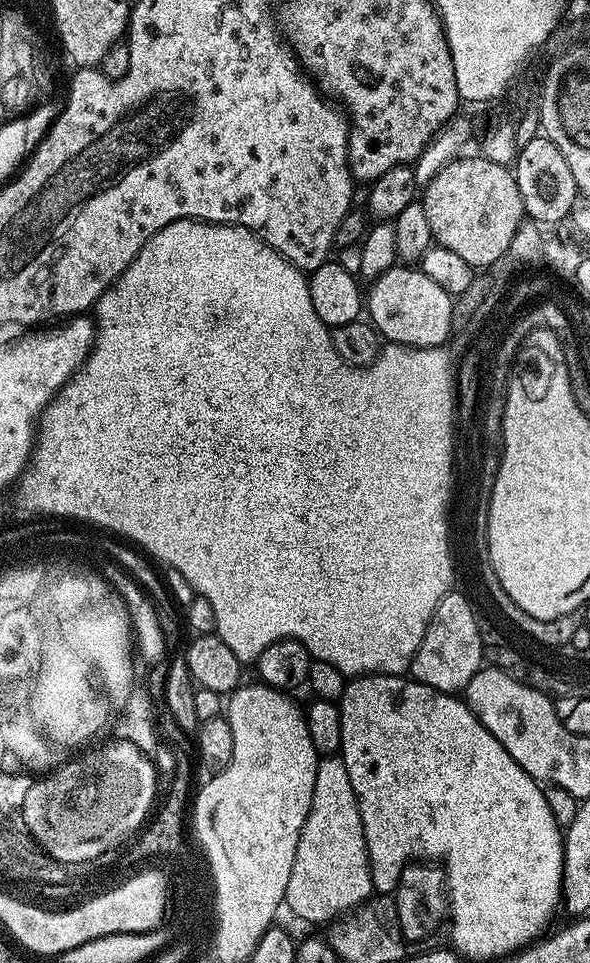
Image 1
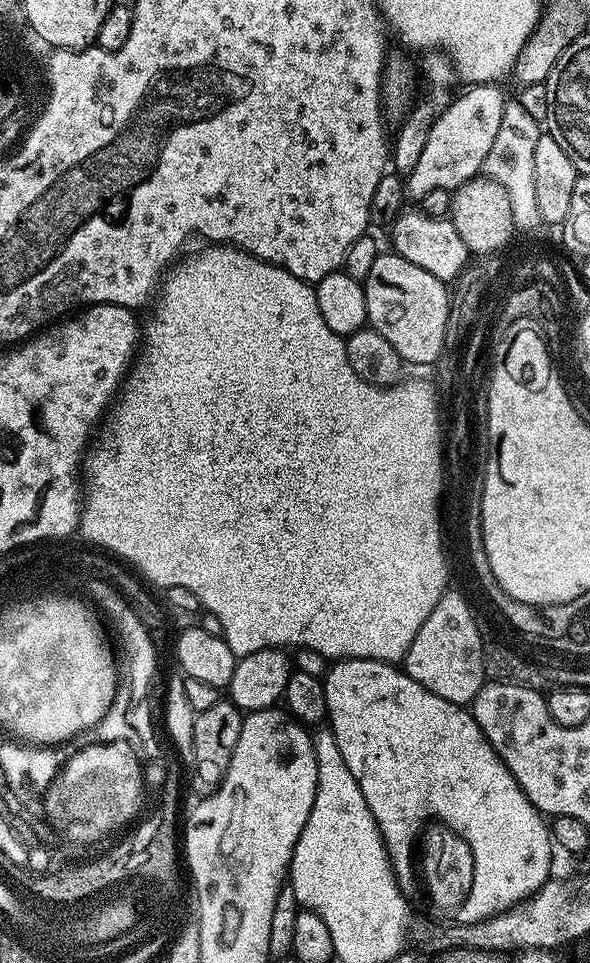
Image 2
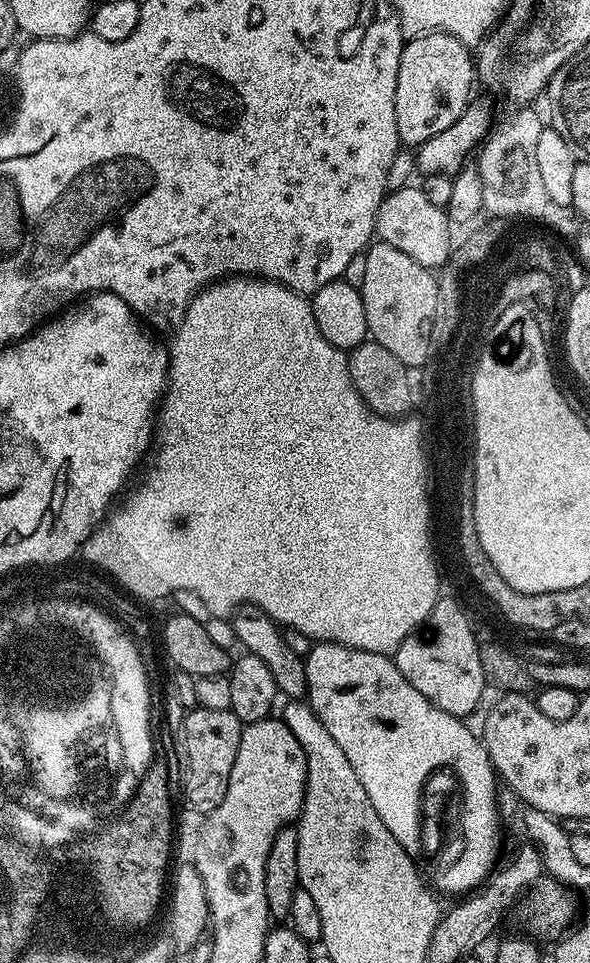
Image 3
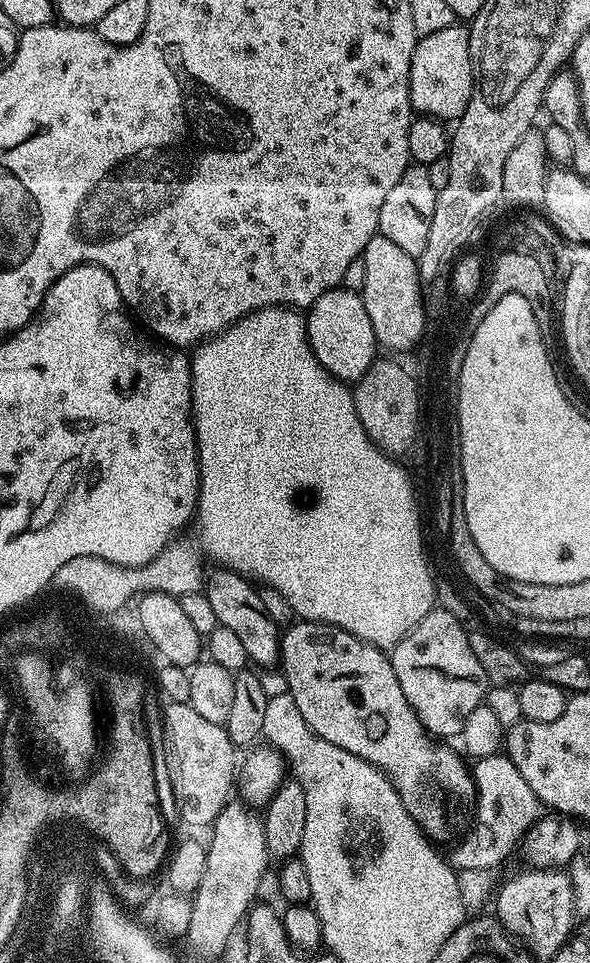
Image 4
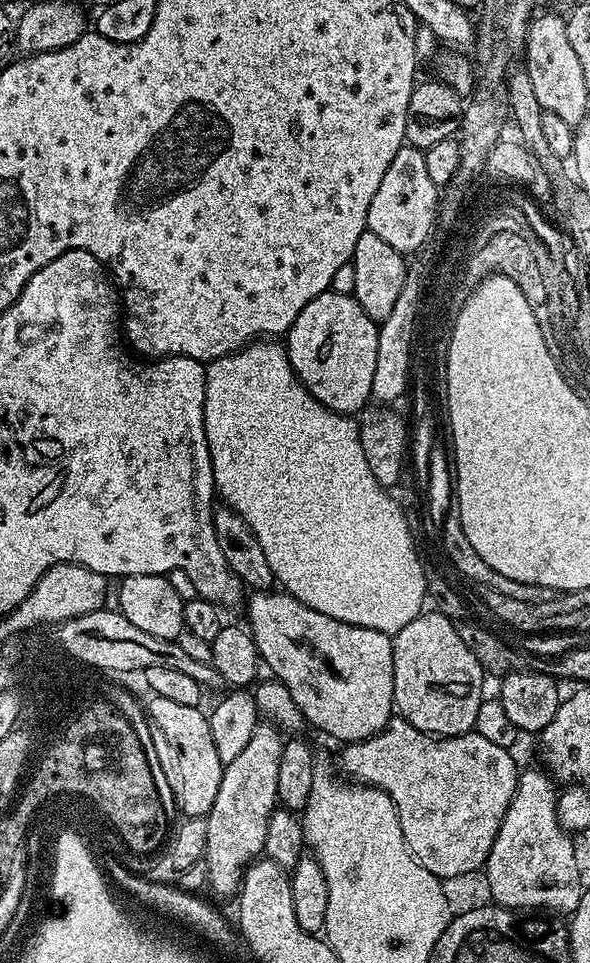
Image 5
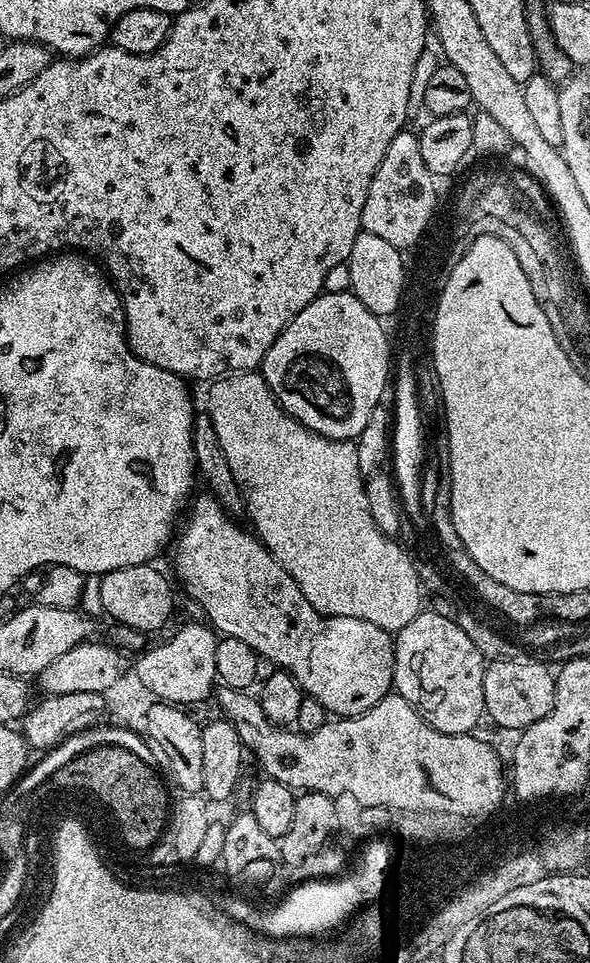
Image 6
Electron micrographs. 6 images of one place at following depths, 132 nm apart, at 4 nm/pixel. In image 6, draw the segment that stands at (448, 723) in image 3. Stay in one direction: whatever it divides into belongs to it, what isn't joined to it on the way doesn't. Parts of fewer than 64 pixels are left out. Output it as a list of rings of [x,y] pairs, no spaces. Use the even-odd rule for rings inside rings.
[[[197,495],[191,501],[188,521],[186,516],[175,537],[174,549],[176,548],[176,576],[184,583],[189,598],[196,600],[197,606],[208,615],[207,623],[221,637],[246,642],[258,657],[265,656],[277,669],[289,672],[304,691],[305,697],[316,699],[333,717],[360,716],[383,696],[391,693],[394,688],[392,675],[396,669],[393,633],[362,618],[323,616],[318,610],[314,610],[314,606],[306,602],[306,594],[302,594],[298,582],[294,582],[294,578],[286,574],[283,566],[270,555],[267,546],[251,531],[243,532],[236,525],[239,523],[230,519],[215,496],[203,495]]]

